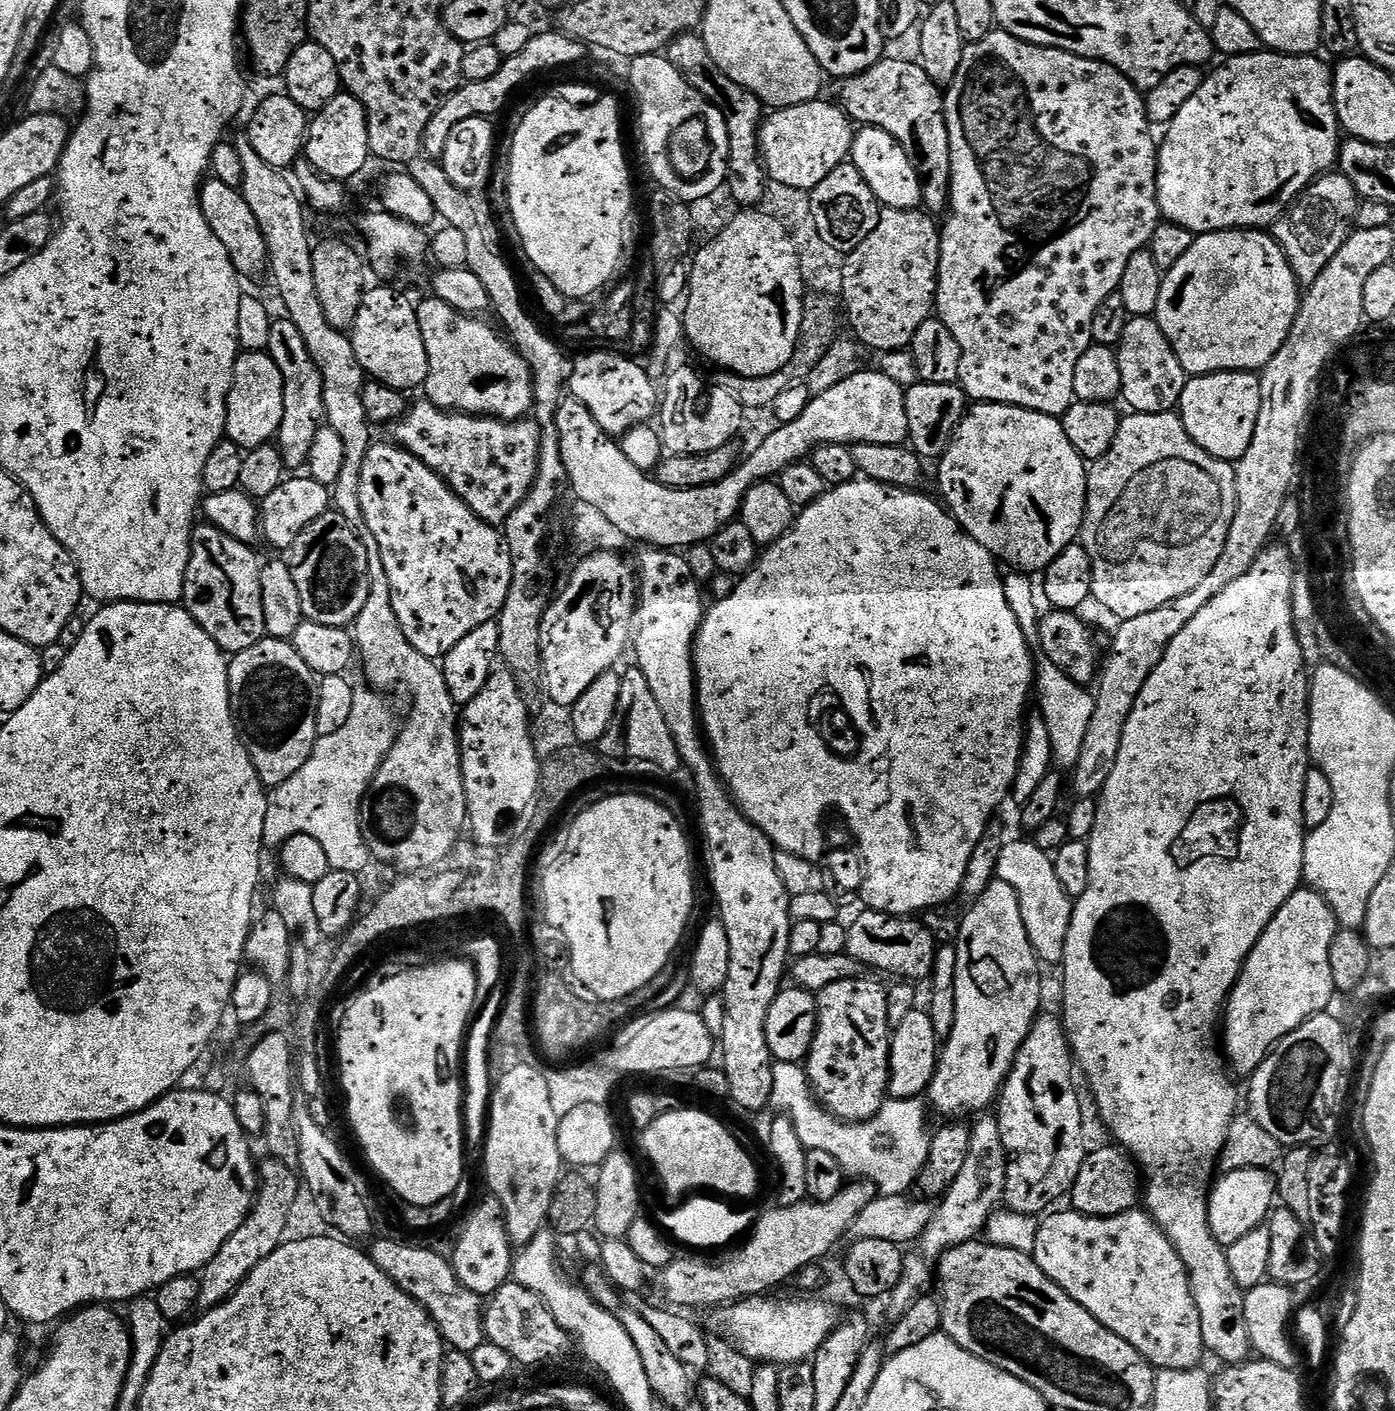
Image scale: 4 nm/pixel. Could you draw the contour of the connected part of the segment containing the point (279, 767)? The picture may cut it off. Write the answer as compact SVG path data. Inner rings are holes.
M265 638L250 646L250 650L235 653L228 661L228 689L240 742L250 754L254 770L265 789L274 789L286 782L286 778L298 774L298 770L306 766L306 758L310 758L318 739L316 715L320 689L316 673L310 670L310 666L306 666L306 662L302 662L298 650L294 650L289 641Z

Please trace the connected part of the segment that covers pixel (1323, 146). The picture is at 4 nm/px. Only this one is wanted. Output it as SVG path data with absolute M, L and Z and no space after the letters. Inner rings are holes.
M1261 50L1255 52L1254 54L1246 54L1245 56L1233 56L1231 58L1225 59L1223 61L1224 65L1221 68L1216 68L1211 73L1210 71L1205 75L1202 86L1198 86L1198 90L1194 94L1194 98L1190 98L1190 102L1186 102L1186 106L1182 106L1182 110L1178 110L1178 114L1173 120L1166 126L1166 131L1168 132L1158 144L1158 166L1156 167L1156 201L1160 207L1160 215L1164 220L1169 220L1174 222L1178 226L1186 226L1186 230L1195 232L1197 234L1201 232L1224 232L1228 228L1255 228L1257 230L1267 229L1269 226L1276 223L1281 216L1285 215L1291 209L1292 205L1295 204L1296 199L1301 196L1304 189L1312 183L1313 180L1317 179L1321 174L1327 173L1328 168L1337 163L1340 146L1342 143L1342 129L1340 126L1340 120L1336 116L1336 105L1332 102L1332 73L1333 69L1331 67L1327 68L1322 61L1319 60L1319 55L1309 54L1306 56L1286 56L1283 52L1273 52L1271 50Z

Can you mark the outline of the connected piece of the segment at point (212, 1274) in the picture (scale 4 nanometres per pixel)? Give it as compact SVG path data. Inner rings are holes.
M277 1162L261 1163L258 1168L258 1191L250 1214L230 1238L226 1238L226 1246L214 1254L214 1258L199 1273L200 1293L197 1309L207 1310L225 1304L242 1286L242 1282L252 1273L258 1262L266 1262L274 1250L285 1243L284 1231L288 1228L288 1219L292 1216L292 1207L302 1192L302 1180L293 1169Z

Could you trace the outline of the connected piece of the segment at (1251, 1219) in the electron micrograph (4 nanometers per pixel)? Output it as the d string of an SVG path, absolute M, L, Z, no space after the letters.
M1247 1168L1223 1173L1208 1194L1208 1221L1212 1237L1222 1246L1238 1242L1242 1234L1250 1234L1250 1230L1261 1227L1267 1221L1277 1200L1278 1180L1269 1169Z

